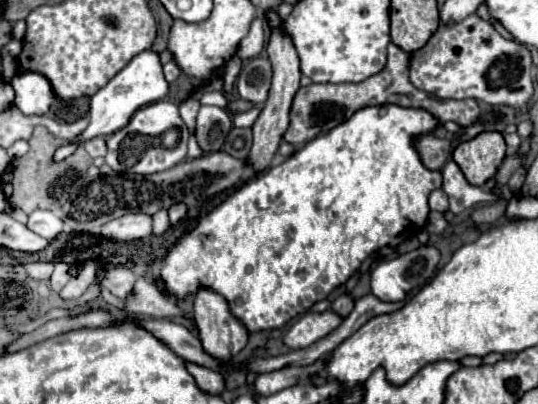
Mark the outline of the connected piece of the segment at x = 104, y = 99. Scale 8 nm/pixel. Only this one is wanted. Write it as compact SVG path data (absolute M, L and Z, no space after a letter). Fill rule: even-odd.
M145 50L145 52L137 54L115 78L109 80L109 84L105 88L101 88L91 98L91 122L89 122L87 130L79 138L71 140L71 144L61 146L55 152L55 160L61 160L61 158L67 158L69 154L73 154L77 144L83 142L83 140L89 140L89 138L95 138L95 136L107 136L107 134L113 134L113 132L121 130L131 120L135 110L139 110L145 104L153 104L153 102L163 100L165 94L167 94L167 88L169 88L169 84L165 80L163 64L161 64L159 54L153 52L153 50Z

